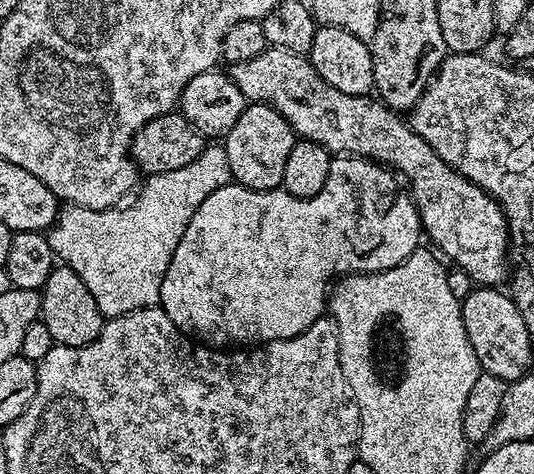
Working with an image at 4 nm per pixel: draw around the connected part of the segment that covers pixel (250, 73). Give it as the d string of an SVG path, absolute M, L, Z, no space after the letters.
M267 46L266 50L252 57L252 61L233 64L228 74L236 89L240 89L240 93L244 93L244 97L251 104L262 103L264 106L274 107L282 114L290 123L295 136L316 141L331 153L372 159L393 169L405 182L407 179L410 182L409 194L413 198L415 207L418 208L421 230L425 234L426 231L430 234L431 241L435 243L433 246L443 256L446 254L456 266L463 267L475 279L473 281L475 284L502 285L507 282L508 228L501 205L484 188L478 187L460 172L452 170L434 152L432 145L428 145L424 137L420 137L410 128L409 122L401 114L391 111L385 103L369 94L340 93L340 89L328 85L328 81L324 81L324 77L316 73L307 56L297 55L288 49Z

